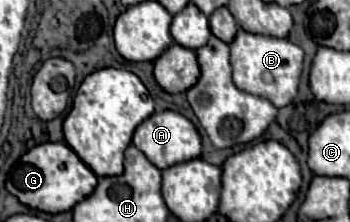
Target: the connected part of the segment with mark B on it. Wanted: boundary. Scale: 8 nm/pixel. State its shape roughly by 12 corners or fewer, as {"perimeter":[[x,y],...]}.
{"perimeter":[[240,29],[234,85],[278,109],[298,95],[302,47]]}

